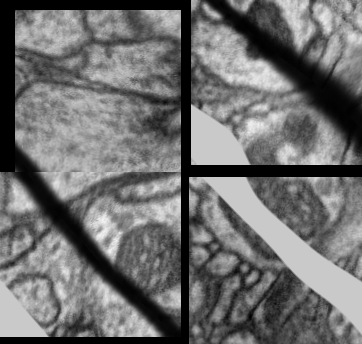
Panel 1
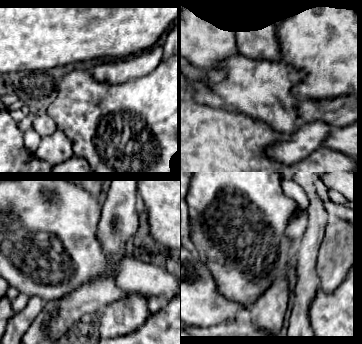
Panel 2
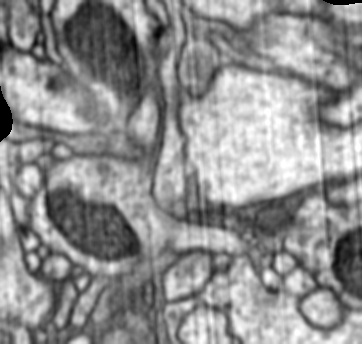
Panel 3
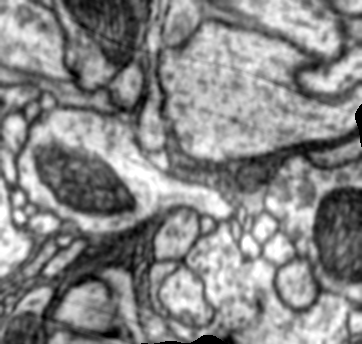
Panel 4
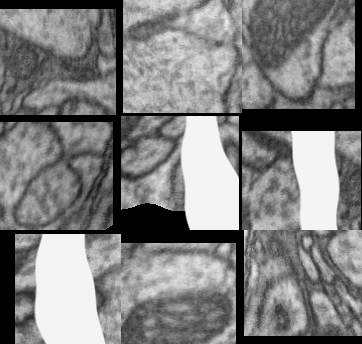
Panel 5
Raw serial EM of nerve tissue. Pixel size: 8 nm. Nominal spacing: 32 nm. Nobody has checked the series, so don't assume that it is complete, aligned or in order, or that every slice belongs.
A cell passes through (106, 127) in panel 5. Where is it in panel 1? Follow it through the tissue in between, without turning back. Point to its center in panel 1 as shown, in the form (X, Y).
(9, 248)

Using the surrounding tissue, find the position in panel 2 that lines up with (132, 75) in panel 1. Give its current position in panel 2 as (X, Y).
(265, 98)

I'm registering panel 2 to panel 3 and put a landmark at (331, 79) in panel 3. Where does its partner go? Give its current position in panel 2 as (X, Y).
(271, 121)

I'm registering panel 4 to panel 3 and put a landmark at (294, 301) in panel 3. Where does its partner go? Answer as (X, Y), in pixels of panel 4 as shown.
(268, 272)

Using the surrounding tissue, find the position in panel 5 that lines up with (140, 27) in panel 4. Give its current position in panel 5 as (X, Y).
(246, 23)

